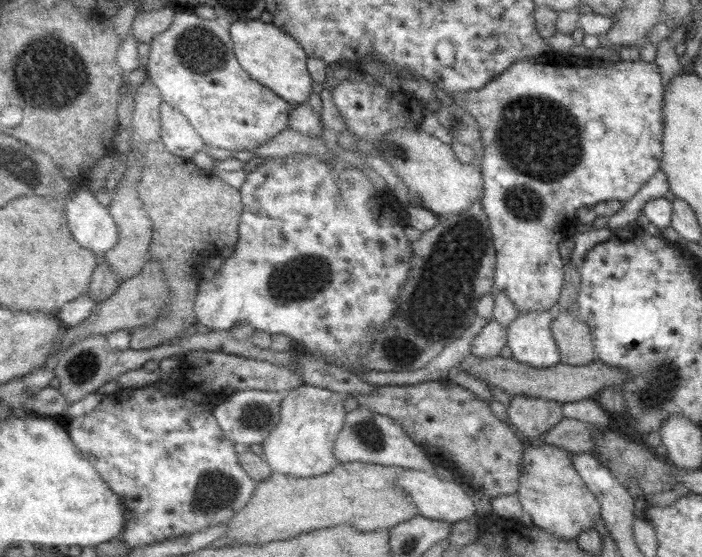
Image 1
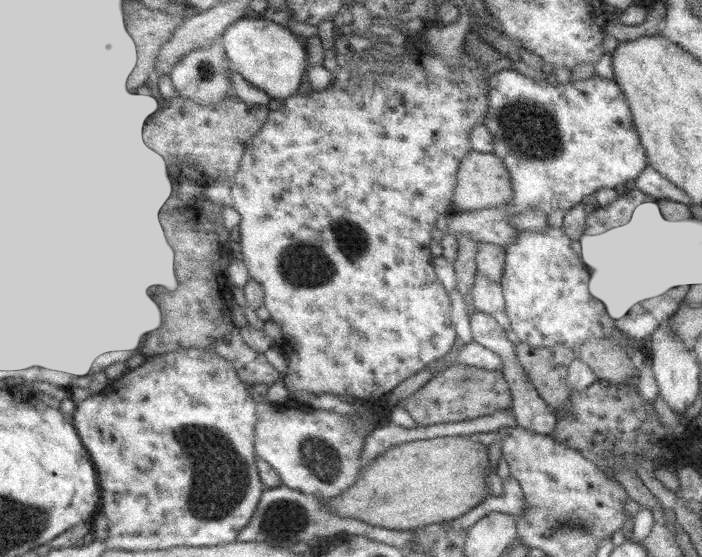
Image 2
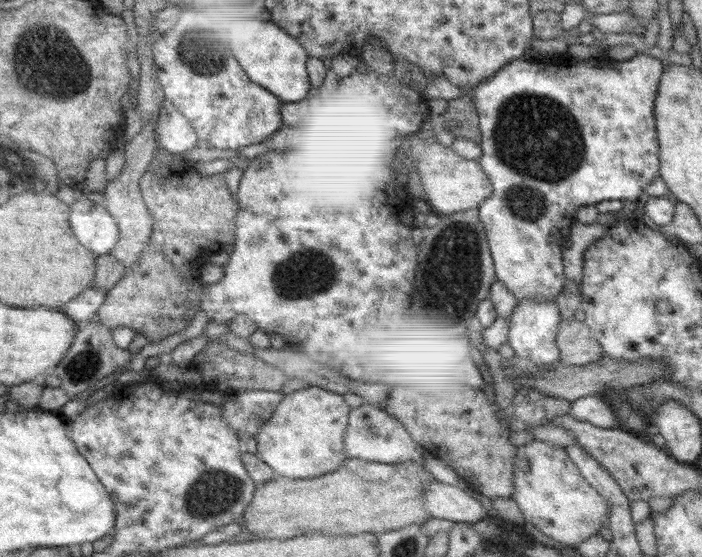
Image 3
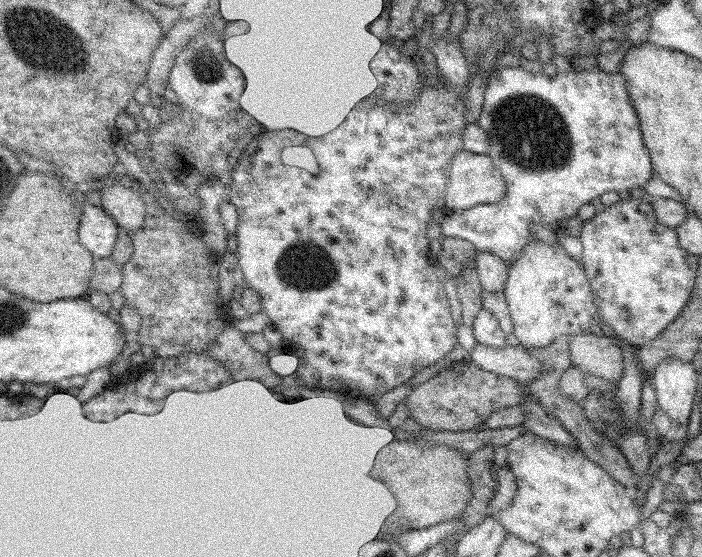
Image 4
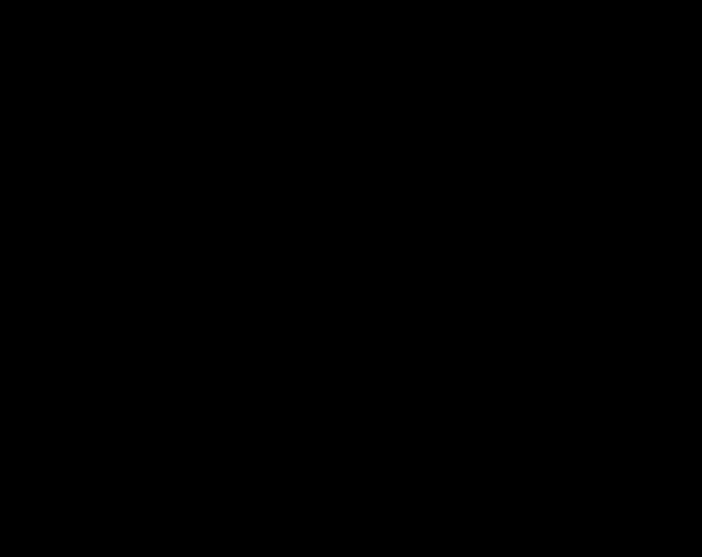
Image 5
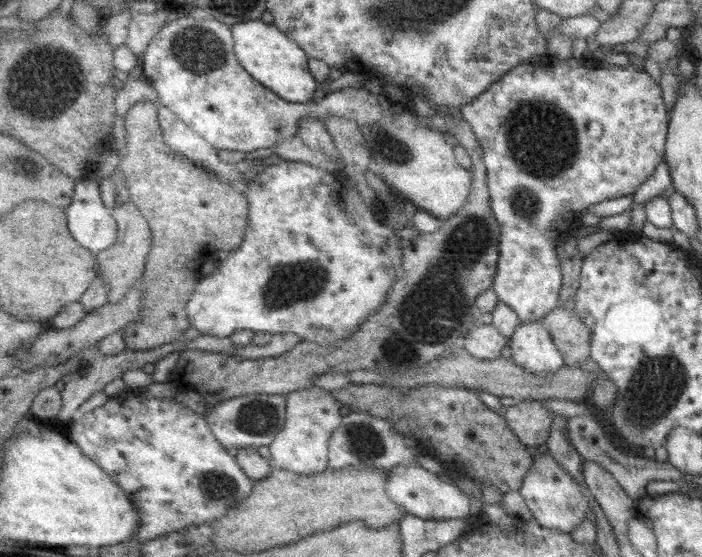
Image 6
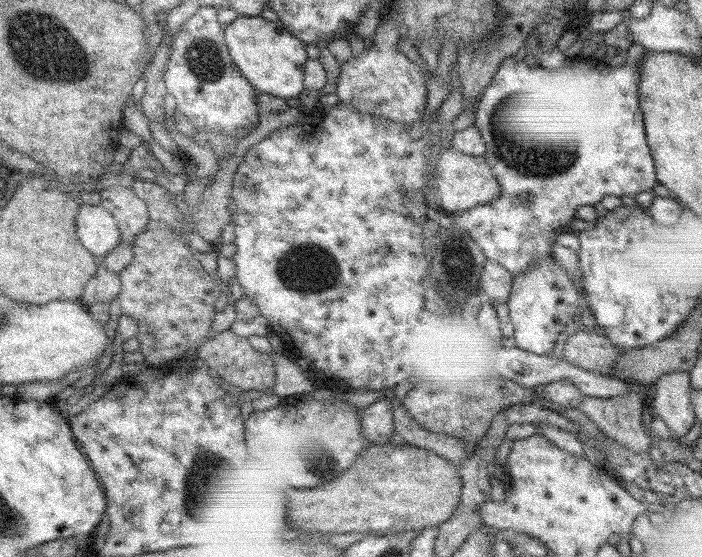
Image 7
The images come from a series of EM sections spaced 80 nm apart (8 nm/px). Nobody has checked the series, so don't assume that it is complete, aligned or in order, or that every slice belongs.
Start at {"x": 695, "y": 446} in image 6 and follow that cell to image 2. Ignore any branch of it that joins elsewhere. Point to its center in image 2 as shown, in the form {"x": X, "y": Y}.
{"x": 676, "y": 371}

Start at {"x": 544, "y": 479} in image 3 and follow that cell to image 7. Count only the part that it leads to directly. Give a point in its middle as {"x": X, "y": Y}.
{"x": 570, "y": 506}

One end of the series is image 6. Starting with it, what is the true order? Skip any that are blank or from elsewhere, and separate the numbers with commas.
6, 1, 3, 7, 4, 2

